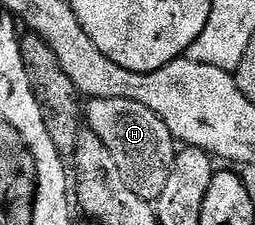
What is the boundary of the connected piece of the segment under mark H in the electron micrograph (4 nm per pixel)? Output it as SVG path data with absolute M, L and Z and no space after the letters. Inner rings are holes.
M96 98L85 106L84 121L88 129L99 137L100 142L112 155L112 163L121 181L140 197L148 202L157 202L159 195L164 191L164 185L168 182L170 168L173 166L176 154L176 142L168 127L148 107L131 99Z

